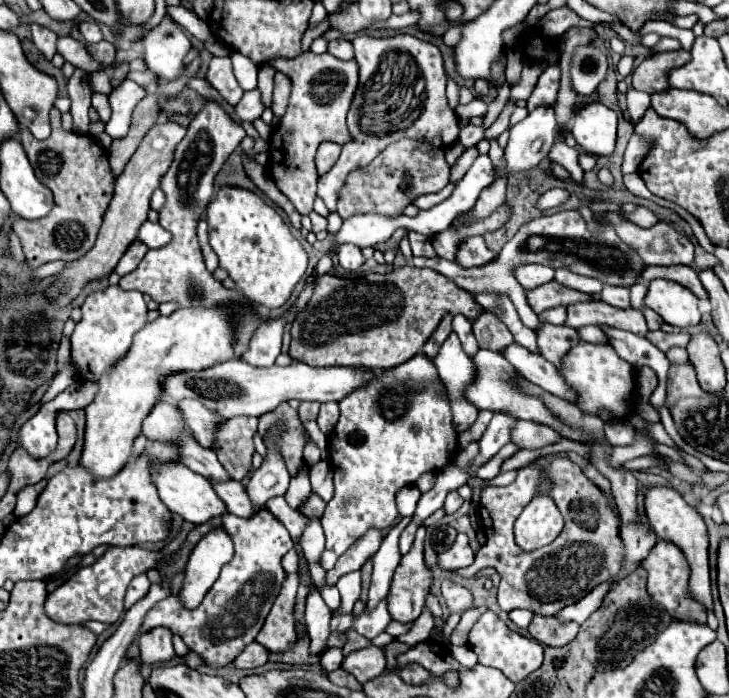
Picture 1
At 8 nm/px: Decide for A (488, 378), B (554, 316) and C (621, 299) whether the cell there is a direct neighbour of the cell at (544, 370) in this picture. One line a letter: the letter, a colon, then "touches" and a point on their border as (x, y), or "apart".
A: touches (509, 362)
B: apart
C: apart

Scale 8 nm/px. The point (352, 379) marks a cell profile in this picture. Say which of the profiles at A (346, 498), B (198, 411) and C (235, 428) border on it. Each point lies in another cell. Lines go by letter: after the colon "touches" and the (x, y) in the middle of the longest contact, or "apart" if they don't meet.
A: touches (357, 386)
B: touches (202, 404)
C: touches (240, 415)

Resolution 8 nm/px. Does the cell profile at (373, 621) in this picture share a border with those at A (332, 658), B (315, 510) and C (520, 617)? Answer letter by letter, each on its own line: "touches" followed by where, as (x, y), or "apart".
A: apart
B: apart
C: apart

